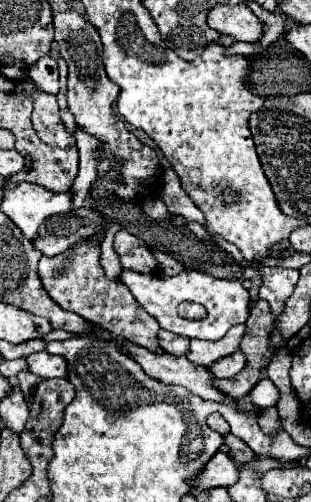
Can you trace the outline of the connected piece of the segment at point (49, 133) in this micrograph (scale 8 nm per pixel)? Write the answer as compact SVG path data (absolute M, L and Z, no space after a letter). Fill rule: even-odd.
M25 80L29 94L33 96L35 104L33 104L33 114L31 114L31 122L33 128L37 132L37 136L51 146L69 146L71 142L75 142L75 138L65 130L65 126L59 120L59 106L57 106L57 98L39 90L39 86L35 86L31 80Z

